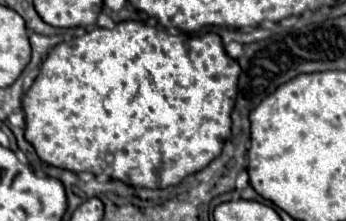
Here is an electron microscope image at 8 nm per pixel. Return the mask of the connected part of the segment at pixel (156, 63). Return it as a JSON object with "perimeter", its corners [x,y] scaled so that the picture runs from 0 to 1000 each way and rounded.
{"perimeter":[[[353,95],[327,131],[275,122],[225,167],[208,176],[202,195],[168,195],[139,258],[127,267],[110,348],[98,357],[98,385],[75,412],[64,475],[75,511],[75,629],[98,656],[110,710],[156,756],[179,756],[214,783],[260,774],[272,792],[312,774],[318,801],[347,810],[382,846],[428,846],[428,855],[462,855],[462,846],[491,846],[514,837],[538,792],[555,792],[578,765],[590,765],[607,729],[618,729],[647,665],[647,638],[665,620],[665,575],[671,575],[671,493],[682,466],[682,421],[688,421],[688,348],[694,348],[694,294],[682,267],[659,258],[647,231],[642,176],[624,149],[590,149],[590,158],[491,158],[477,131],[434,118],[405,95]]]}

